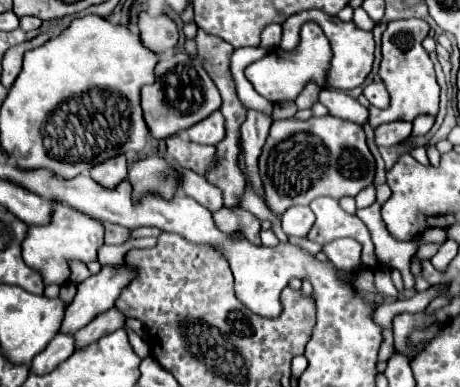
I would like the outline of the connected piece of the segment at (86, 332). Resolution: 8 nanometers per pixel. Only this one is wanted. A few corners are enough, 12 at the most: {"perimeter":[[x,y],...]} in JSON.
{"perimeter":[[118,308],[98,314],[76,332],[76,348],[122,328]]}

